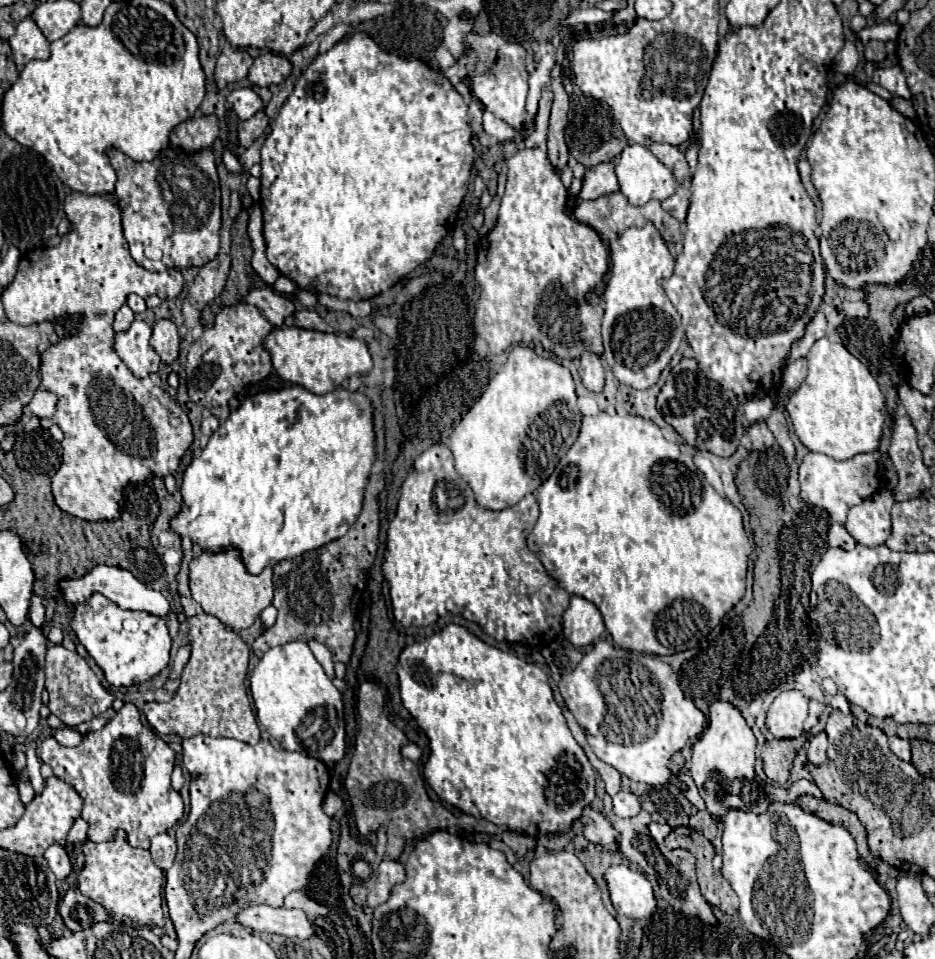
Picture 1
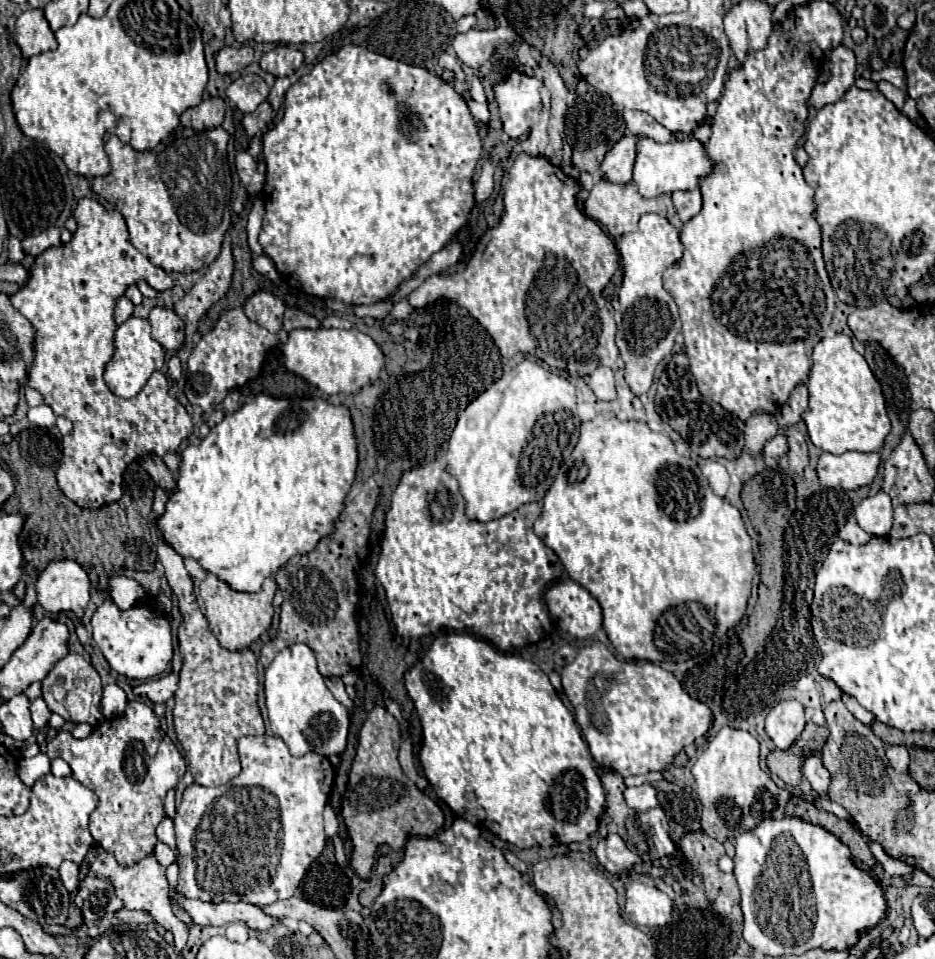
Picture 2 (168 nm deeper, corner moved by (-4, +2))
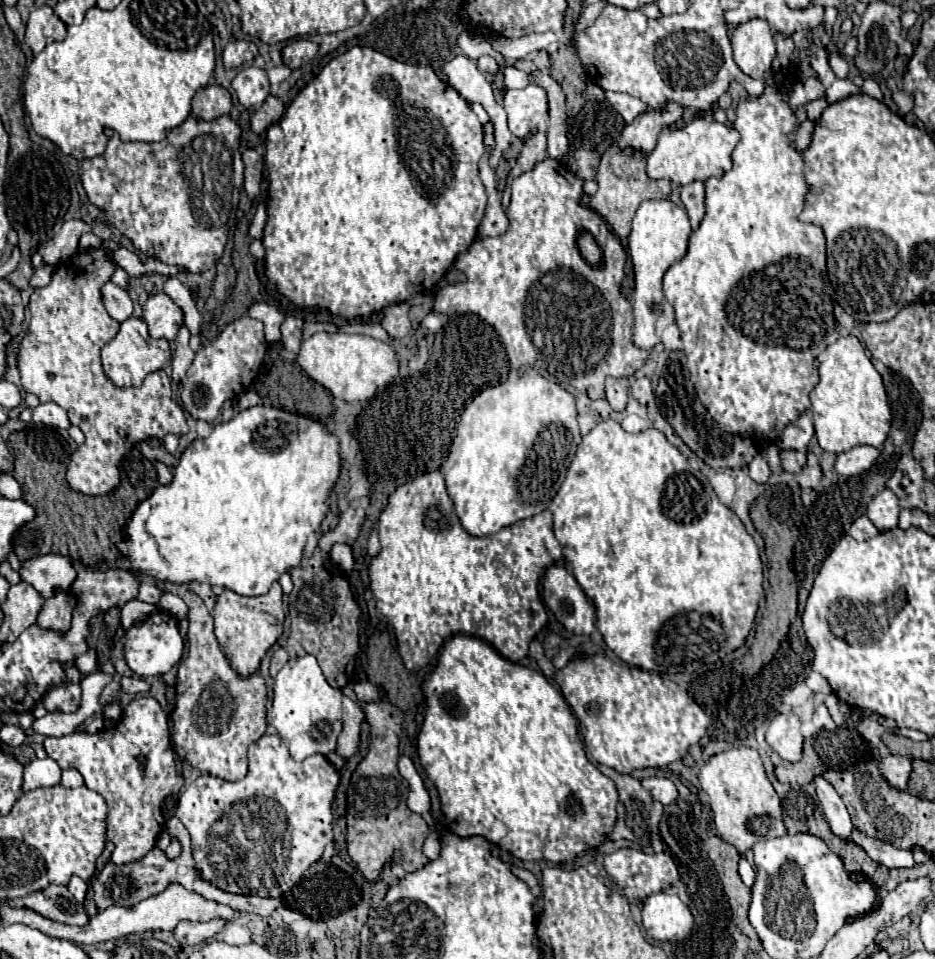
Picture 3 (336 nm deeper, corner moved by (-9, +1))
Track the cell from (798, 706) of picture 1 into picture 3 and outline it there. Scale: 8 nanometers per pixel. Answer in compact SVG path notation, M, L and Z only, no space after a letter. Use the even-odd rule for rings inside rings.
M795 713L777 714L771 720L765 737L767 743L779 753L781 759L791 763L801 759L801 745L803 745L801 719Z

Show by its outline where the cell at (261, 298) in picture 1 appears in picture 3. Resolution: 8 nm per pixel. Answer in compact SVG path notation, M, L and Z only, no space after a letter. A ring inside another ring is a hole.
M253 303L249 307L249 317L263 321L263 325L265 325L265 339L269 343L275 343L275 341L281 339L279 327L281 327L285 315L275 305L269 305L269 303Z

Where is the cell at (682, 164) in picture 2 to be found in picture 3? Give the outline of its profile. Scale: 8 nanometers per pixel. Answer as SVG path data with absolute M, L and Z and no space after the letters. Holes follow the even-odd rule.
M695 117L683 129L665 129L657 139L657 147L647 157L647 175L655 181L669 179L681 187L693 181L707 181L711 177L721 177L731 169L731 153L739 141L739 133L729 129L725 123L715 123L705 117Z

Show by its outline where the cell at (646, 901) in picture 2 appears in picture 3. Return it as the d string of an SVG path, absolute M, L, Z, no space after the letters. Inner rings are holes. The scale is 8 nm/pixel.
M671 891L649 895L641 905L645 931L659 941L681 941L693 929L693 915Z

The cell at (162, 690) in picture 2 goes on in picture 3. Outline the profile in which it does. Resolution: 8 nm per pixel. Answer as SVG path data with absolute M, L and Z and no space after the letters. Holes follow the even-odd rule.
M123 677L123 679L121 679L121 687L123 687L123 691L133 693L133 695L137 695L137 693L147 693L147 691L151 689L151 685L145 683L145 681L139 679L139 677Z

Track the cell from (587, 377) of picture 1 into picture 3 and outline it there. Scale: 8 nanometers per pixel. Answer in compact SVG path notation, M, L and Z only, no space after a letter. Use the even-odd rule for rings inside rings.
M615 377L605 379L605 395L607 395L609 405L615 411L625 409L625 405L627 405L627 387L625 387L625 383L621 379L615 379Z

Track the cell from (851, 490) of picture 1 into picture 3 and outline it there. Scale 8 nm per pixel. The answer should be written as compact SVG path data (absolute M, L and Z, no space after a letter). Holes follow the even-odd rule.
M869 445L853 447L845 453L839 453L835 459L835 471L843 477L857 477L867 473L877 463L879 451Z

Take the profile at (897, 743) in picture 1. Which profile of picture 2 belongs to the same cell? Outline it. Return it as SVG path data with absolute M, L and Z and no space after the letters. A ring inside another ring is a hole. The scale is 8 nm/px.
M886 746L886 758L896 772L908 770L908 748L906 746Z

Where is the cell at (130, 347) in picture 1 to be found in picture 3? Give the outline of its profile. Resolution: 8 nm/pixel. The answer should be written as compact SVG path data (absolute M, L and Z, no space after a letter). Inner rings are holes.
M129 317L127 321L121 323L119 333L103 347L101 363L103 363L105 375L117 387L139 387L149 373L165 369L171 363L171 351L169 351L169 343L165 339L149 337L149 329L145 327L143 319Z

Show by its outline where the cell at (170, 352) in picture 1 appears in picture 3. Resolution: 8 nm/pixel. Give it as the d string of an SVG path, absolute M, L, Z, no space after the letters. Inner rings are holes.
M151 295L143 305L143 319L149 325L149 335L153 339L175 341L179 333L179 323L183 323L183 311L165 295Z

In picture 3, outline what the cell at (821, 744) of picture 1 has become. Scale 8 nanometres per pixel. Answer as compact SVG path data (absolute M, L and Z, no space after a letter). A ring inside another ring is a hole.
M815 777L813 783L817 785L817 795L819 795L825 819L831 825L831 831L835 835L839 835L841 839L851 839L853 823L851 823L851 817L849 817L849 813L847 813L847 809L843 805L841 797L833 789L833 785L829 781L825 781L823 777Z

